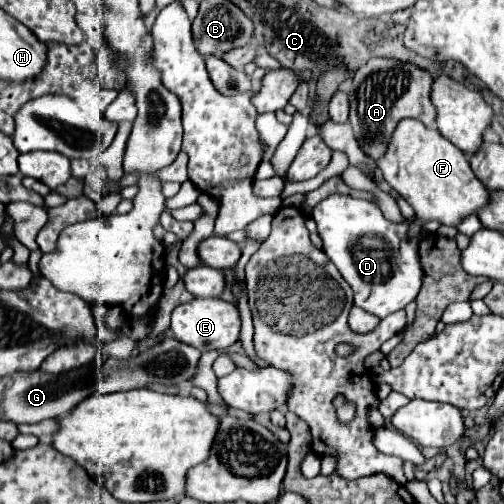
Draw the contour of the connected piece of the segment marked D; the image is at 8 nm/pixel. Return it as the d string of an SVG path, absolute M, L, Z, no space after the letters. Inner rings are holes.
M331 194L319 202L313 208L311 218L315 220L317 232L323 240L323 252L351 286L355 306L377 318L385 318L397 310L403 310L417 298L423 270L417 252L419 238L407 240L409 220L403 224L393 224L385 220L377 204L343 194Z

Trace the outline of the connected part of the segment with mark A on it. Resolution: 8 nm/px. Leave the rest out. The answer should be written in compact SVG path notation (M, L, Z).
M371 58L355 72L349 92L349 122L367 156L379 160L385 154L391 134L403 118L415 118L429 128L435 128L435 106L429 100L431 84L433 78L425 68L419 68L417 64L395 62L393 58Z

